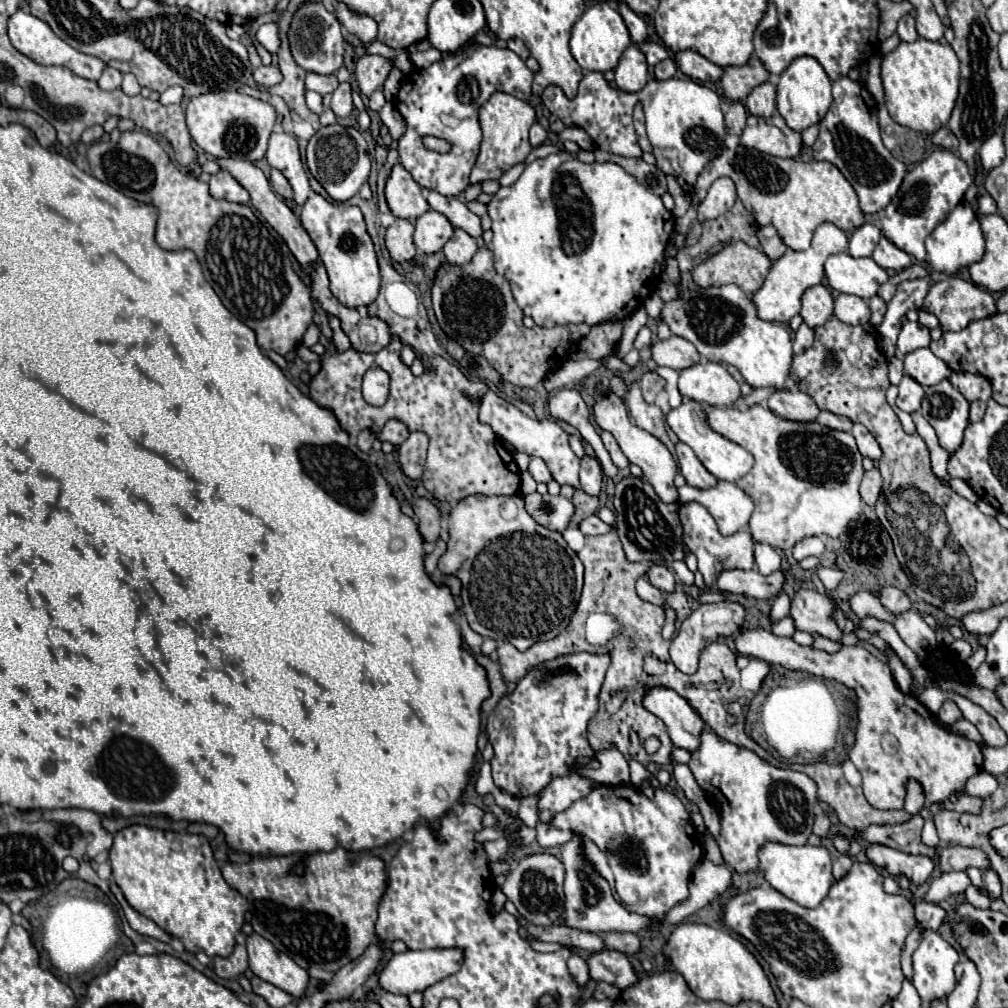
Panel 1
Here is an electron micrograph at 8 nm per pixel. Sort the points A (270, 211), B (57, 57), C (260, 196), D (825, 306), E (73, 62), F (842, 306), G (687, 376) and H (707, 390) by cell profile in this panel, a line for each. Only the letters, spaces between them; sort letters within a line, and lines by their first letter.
A C
B E
D
F
G H

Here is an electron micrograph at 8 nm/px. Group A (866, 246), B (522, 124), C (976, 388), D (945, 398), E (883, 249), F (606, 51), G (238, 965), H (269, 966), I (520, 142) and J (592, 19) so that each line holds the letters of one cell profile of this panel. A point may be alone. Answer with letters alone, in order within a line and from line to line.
A
B I
C
D
E
F J
G
H

